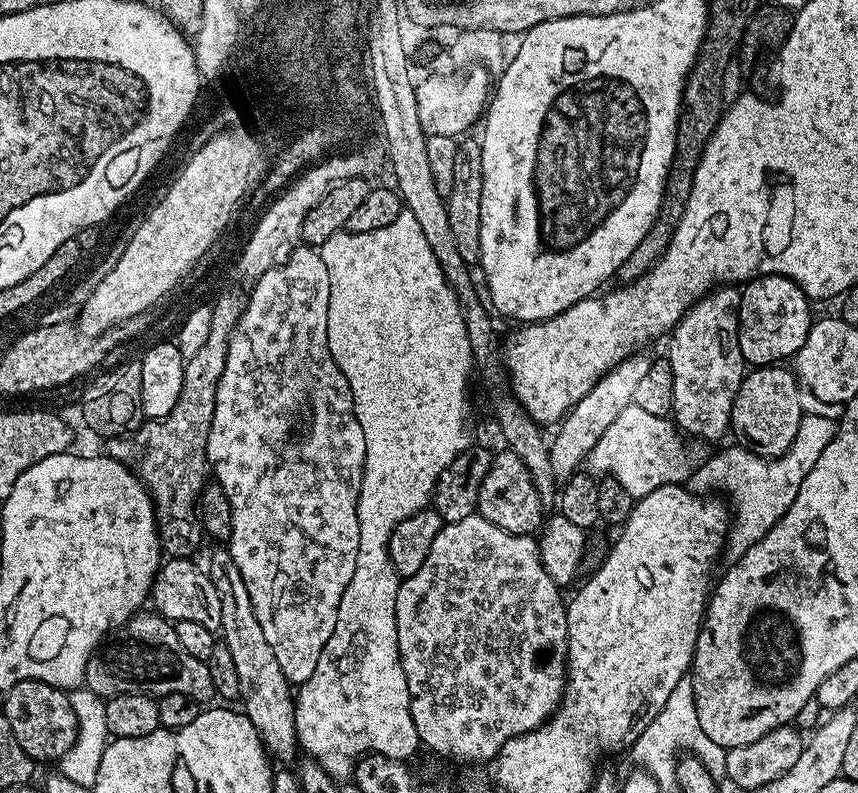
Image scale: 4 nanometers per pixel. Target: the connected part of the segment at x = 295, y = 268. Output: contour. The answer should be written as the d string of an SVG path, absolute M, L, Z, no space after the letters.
M297 246L290 254L290 258L282 266L266 270L260 279L251 285L252 293L247 293L244 313L230 338L230 346L226 354L226 370L222 370L222 378L218 382L218 394L214 402L214 422L210 426L210 438L208 439L208 462L211 471L214 473L215 483L220 484L225 491L226 498L229 499L229 506L232 508L231 516L231 535L226 541L226 549L233 556L233 560L245 583L246 591L250 602L253 603L254 614L258 618L258 623L262 626L262 631L266 634L266 640L269 642L277 658L278 665L282 668L282 674L292 686L299 686L306 683L310 674L314 674L314 666L318 666L318 658L330 642L330 634L334 634L334 622L338 622L338 610L342 602L342 594L346 594L346 586L350 586L350 578L354 578L354 562L358 562L358 542L360 541L360 527L358 526L358 498L360 497L360 487L362 486L362 474L364 473L364 459L366 458L366 438L362 438L362 426L358 426L358 418L354 414L354 402L352 401L352 391L334 358L330 354L328 345L328 311L330 310L330 270L326 270L326 262L322 262L319 251L312 246Z

